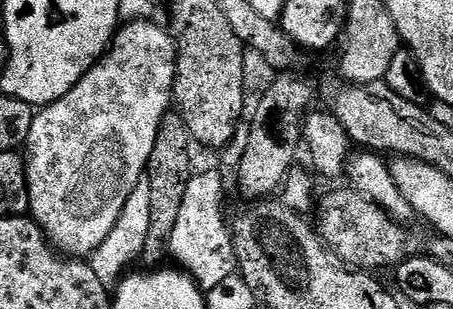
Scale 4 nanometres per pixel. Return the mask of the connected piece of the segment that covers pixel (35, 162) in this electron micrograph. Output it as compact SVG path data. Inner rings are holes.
M134 19L123 24L115 32L109 49L84 74L80 83L76 83L76 87L72 87L72 91L68 91L68 95L56 99L51 105L39 108L35 112L32 131L28 135L24 146L26 182L28 183L28 195L30 196L29 216L46 232L46 236L50 238L50 244L54 246L55 250L71 259L89 258L91 253L98 250L100 243L104 243L104 239L108 239L108 235L112 235L112 227L116 227L116 219L120 219L128 199L133 193L138 192L143 184L146 164L150 162L152 147L156 147L156 139L162 126L162 120L166 118L167 113L171 112L174 105L174 80L178 78L178 47L173 36L165 28L162 30L160 26L153 25L152 22L153 20L150 19Z

